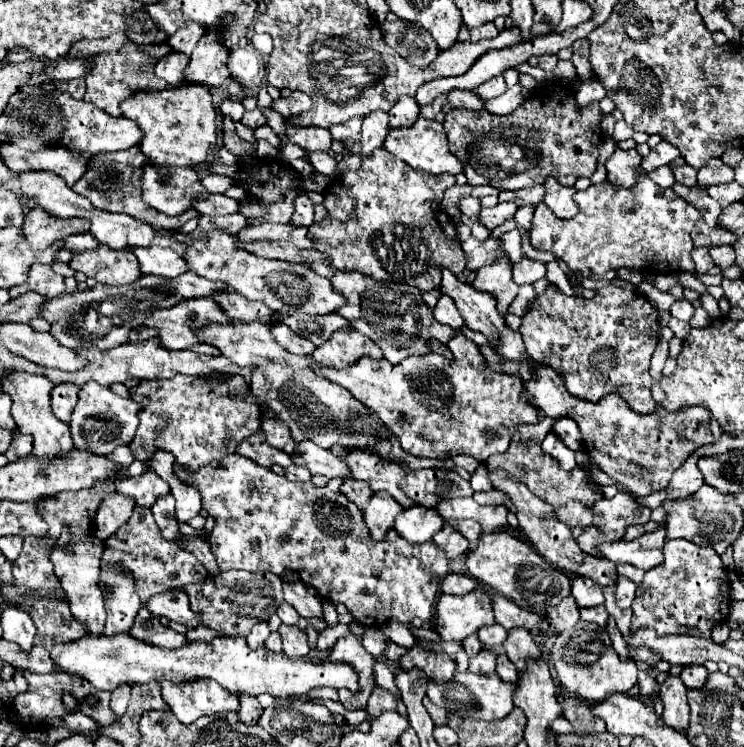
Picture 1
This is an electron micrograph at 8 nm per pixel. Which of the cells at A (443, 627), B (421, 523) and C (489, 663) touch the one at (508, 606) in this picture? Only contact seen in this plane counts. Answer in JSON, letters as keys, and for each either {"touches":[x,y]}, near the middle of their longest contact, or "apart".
{"A":{"touches":[491,607]},"B":"apart","C":"apart"}

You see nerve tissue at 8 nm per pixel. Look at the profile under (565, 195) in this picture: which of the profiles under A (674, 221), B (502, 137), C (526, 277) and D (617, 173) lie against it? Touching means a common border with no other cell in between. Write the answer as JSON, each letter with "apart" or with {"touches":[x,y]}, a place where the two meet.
{"A":{"touches":[564,217]},"B":{"touches":[557,181]},"C":"apart","D":"apart"}

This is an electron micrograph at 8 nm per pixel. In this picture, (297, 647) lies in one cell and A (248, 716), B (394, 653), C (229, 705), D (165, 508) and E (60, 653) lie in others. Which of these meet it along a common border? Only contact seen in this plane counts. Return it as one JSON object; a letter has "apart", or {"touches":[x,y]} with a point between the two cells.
{"A":"apart","B":"apart","C":"apart","D":"apart","E":{"touches":[291,656]}}

